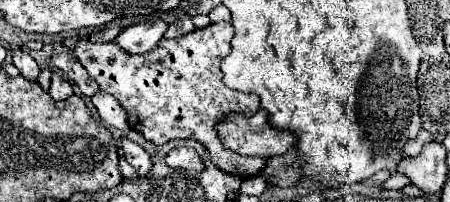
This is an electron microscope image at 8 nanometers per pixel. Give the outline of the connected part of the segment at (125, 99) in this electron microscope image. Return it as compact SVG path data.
M218 22L180 38L162 38L154 50L140 56L126 54L116 42L92 44L80 40L74 56L88 70L90 78L100 84L100 90L116 96L128 114L130 128L140 132L148 142L160 146L174 138L194 138L210 152L210 160L220 170L250 178L262 172L266 158L240 156L224 148L216 132L222 116L232 112L252 116L260 110L260 98L256 94L232 90L222 82L220 62L230 54L232 34L234 28L230 22Z

